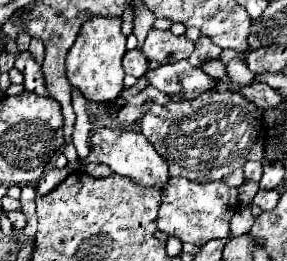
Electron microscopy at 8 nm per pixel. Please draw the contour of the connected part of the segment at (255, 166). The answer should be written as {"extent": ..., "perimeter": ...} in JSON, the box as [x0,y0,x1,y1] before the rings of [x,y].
{"extent":[244,162,262,180],"perimeter":[[[246,162],[244,164],[244,176],[248,178],[248,180],[260,180],[260,176],[262,176],[262,164],[260,162]]]}

